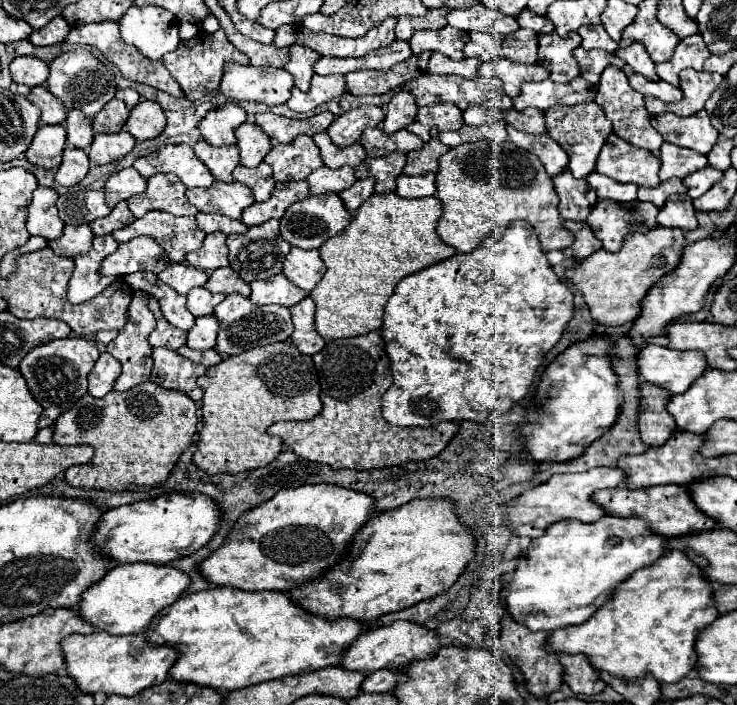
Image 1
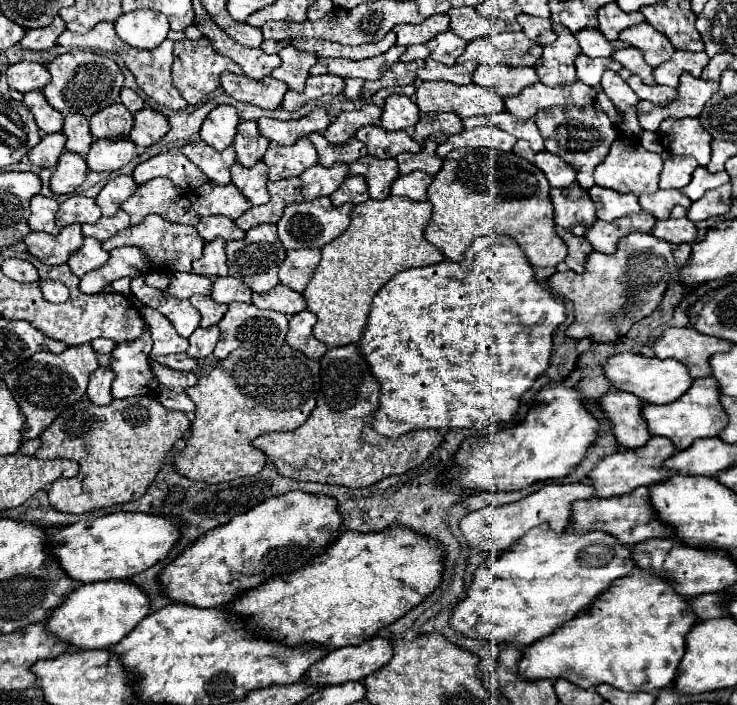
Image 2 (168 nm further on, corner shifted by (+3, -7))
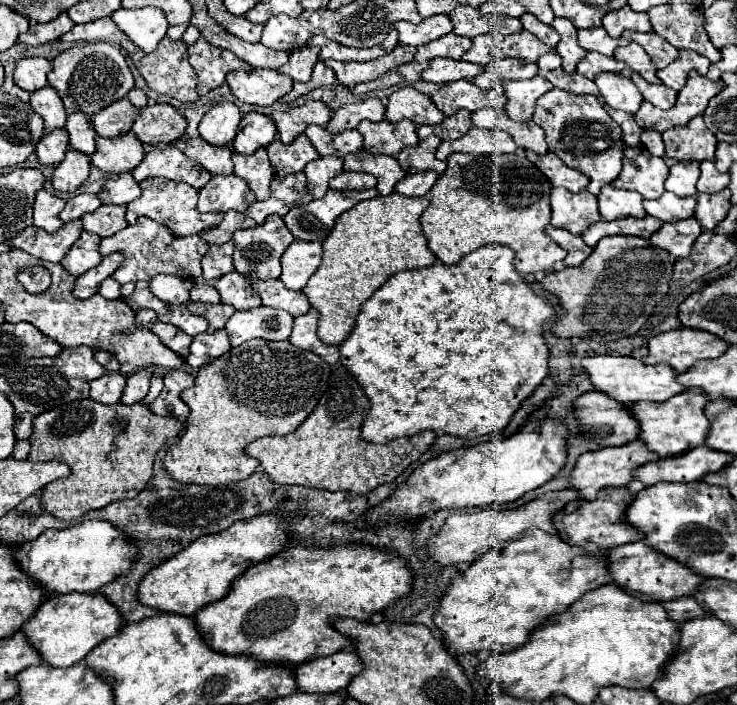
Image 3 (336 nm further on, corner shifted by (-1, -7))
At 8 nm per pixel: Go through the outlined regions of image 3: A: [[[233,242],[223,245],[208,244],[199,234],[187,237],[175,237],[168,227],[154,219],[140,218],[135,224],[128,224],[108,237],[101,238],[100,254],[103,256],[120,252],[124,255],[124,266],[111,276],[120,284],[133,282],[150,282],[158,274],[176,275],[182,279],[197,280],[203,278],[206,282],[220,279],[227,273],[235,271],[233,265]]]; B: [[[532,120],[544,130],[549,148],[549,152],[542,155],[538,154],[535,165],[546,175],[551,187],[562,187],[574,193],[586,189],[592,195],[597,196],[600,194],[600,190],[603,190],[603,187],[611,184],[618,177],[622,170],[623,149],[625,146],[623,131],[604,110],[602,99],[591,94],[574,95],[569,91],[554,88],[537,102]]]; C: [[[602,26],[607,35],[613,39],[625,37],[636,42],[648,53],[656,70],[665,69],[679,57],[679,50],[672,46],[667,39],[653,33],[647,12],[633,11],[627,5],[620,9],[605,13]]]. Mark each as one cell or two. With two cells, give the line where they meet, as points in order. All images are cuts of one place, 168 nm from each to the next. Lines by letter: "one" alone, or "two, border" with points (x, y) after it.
A: two, border (209, 244), (200, 259), (201, 277)
B: two, border (549, 152), (551, 151), (555, 154), (567, 166), (582, 172), (588, 178), (586, 188)
C: two, border (652, 32), (625, 30), (621, 36)

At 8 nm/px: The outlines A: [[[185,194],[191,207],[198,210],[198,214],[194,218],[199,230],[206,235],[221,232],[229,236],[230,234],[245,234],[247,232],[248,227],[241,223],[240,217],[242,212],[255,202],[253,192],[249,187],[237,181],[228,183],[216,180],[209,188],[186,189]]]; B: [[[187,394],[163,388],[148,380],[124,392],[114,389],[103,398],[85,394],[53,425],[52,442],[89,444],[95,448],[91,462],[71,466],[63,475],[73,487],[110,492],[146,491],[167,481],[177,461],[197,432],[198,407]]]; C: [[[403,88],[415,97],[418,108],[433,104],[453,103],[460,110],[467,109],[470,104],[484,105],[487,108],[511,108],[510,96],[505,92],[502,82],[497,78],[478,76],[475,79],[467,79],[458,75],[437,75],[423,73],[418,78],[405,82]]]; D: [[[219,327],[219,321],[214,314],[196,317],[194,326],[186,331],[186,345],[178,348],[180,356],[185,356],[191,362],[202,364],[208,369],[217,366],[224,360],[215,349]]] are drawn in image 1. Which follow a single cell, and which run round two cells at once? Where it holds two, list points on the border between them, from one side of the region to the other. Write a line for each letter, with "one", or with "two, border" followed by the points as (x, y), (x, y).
A: two, border (198, 212), (222, 213), (239, 219)
B: one
C: one
D: two, border (186, 345), (199, 350), (214, 349)

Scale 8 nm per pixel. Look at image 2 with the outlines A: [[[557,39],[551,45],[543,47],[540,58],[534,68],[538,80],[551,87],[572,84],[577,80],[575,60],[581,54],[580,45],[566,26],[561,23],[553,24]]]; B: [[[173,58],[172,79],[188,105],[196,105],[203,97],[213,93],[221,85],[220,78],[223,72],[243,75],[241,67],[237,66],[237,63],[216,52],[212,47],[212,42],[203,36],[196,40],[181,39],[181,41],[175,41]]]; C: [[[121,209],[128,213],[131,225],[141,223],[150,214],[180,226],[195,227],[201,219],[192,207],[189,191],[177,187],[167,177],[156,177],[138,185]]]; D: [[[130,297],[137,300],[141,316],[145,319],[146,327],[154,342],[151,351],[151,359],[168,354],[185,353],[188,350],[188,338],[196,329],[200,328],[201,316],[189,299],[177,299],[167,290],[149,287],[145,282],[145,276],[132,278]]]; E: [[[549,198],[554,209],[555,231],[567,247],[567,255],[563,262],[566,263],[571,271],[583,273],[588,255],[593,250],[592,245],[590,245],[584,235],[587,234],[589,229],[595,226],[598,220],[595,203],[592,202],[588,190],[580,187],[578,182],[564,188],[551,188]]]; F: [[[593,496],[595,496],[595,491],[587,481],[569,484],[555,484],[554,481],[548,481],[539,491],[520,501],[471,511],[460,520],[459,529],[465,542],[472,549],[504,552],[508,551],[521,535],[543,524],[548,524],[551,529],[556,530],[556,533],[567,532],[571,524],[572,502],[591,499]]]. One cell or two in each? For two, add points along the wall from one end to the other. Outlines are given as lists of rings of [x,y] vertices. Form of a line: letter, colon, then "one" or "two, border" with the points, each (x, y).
A: one
B: one
C: one
D: two, border (140, 305), (146, 305), (159, 311), (169, 320), (179, 334), (187, 338)
E: two, border (555, 226), (562, 226), (574, 234), (583, 236)
F: one

